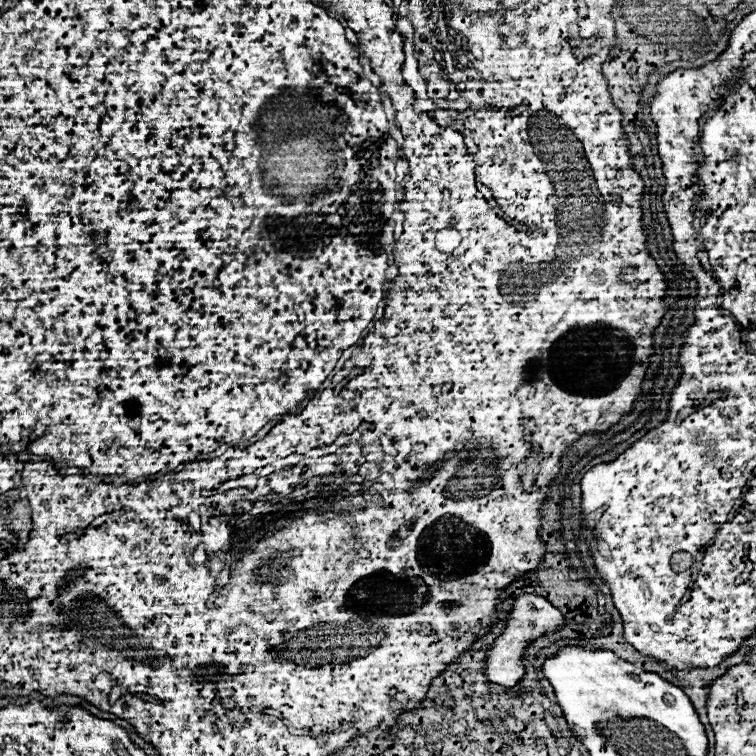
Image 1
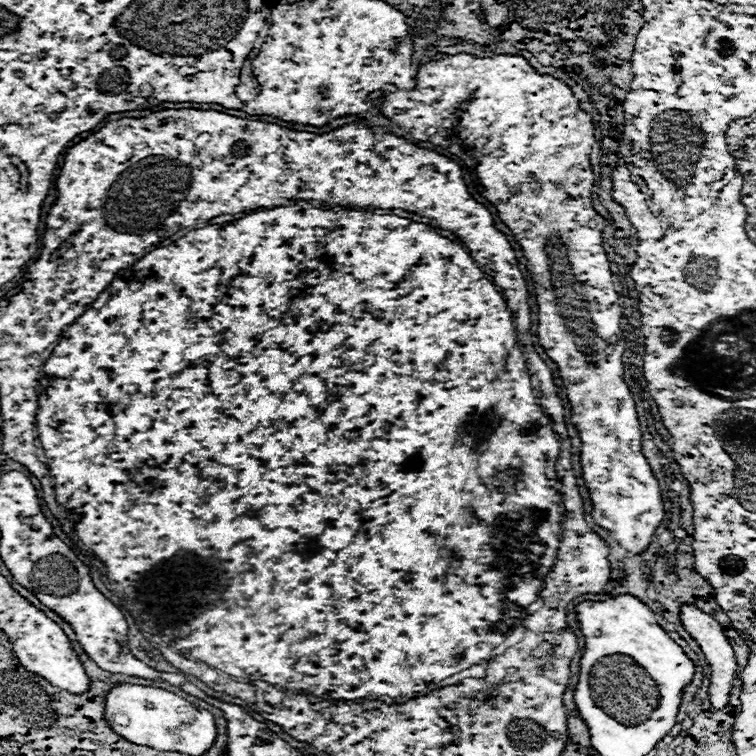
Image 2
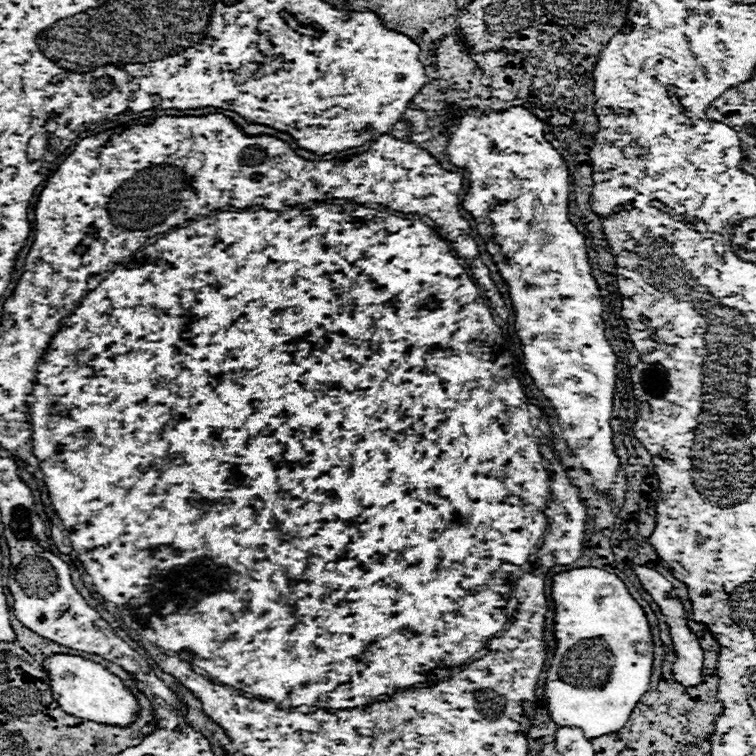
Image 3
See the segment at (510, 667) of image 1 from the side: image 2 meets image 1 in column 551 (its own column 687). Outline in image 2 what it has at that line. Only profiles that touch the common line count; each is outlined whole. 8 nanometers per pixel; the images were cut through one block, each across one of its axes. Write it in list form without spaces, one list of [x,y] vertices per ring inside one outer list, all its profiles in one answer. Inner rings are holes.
[[[682,604],[680,606],[680,622],[684,626],[684,630],[696,640],[696,644],[702,648],[706,662],[710,664],[710,702],[716,708],[722,708],[728,704],[728,694],[732,688],[732,680],[736,678],[736,660],[732,654],[732,646],[728,644],[728,638],[724,636],[720,624],[706,612],[702,612],[700,608],[696,608],[694,604]]]

